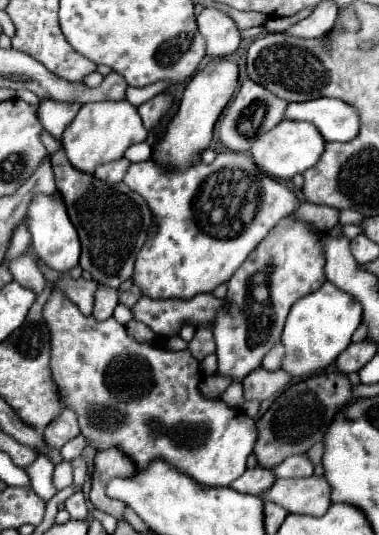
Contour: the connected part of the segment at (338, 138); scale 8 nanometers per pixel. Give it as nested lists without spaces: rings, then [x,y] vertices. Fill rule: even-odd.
[[[338,98],[288,104],[284,118],[314,124],[326,142],[350,142],[358,134],[358,114]]]

